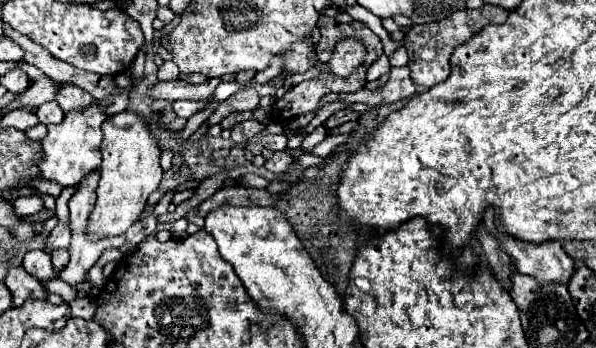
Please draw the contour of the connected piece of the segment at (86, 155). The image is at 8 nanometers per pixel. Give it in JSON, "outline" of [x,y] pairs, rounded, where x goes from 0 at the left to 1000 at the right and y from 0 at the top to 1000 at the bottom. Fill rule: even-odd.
{"outline":[[[154,293],[154,305],[141,322],[117,322],[107,333],[101,356],[81,362],[81,385],[70,414],[74,454],[60,466],[67,489],[67,511],[81,523],[94,523],[104,540],[131,534],[138,511],[144,511],[158,483],[168,483],[171,448],[168,448],[168,408],[171,408],[171,374],[168,356],[178,345],[178,328]]]}

